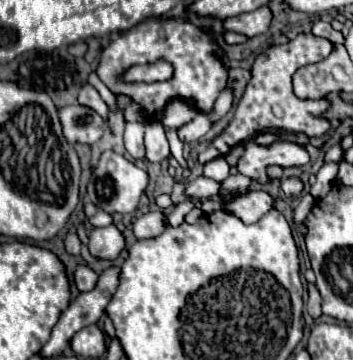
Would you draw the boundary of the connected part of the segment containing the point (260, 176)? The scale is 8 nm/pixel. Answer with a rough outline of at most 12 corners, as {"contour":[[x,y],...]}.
{"contour":[[291,141],[245,143],[239,173],[253,181],[270,181],[269,165],[309,163],[307,151]]}

